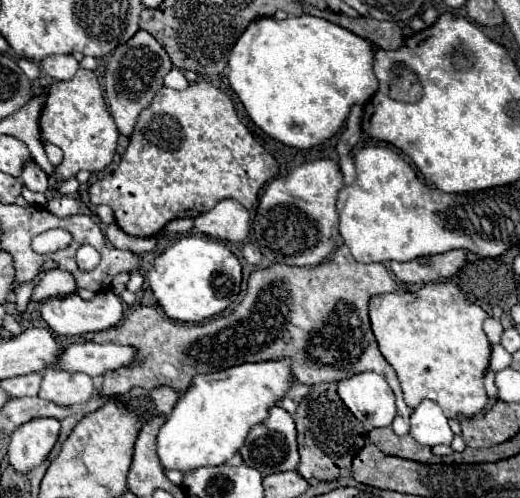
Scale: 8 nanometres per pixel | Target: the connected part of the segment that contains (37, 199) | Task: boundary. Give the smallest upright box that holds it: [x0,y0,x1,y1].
[22,190,48,208]

